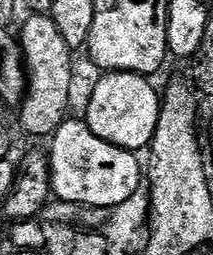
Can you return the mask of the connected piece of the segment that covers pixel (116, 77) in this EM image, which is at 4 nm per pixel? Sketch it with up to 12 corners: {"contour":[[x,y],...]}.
{"contour":[[143,75],[99,76],[86,122],[133,153],[158,125],[161,92]]}

